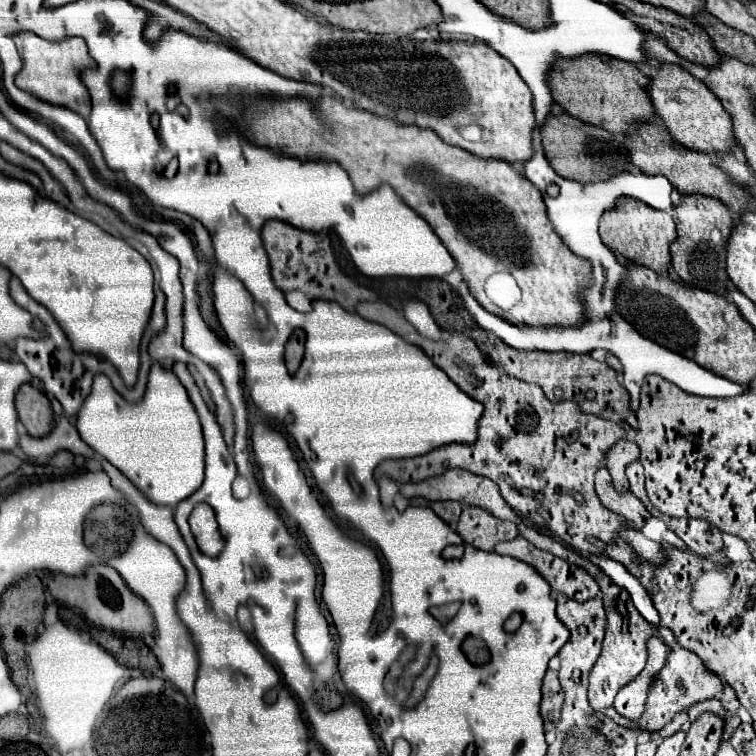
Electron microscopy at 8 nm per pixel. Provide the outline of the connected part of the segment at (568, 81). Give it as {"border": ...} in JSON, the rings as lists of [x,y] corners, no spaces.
{"border":[[[579,55],[573,59],[557,59],[547,75],[551,95],[569,115],[591,125],[599,125],[611,133],[627,133],[637,121],[653,119],[655,111],[647,95],[649,79],[635,63],[619,61],[607,55]]]}

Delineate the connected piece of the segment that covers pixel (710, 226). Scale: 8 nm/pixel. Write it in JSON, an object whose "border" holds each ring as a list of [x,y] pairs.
{"border":[[[683,195],[681,201],[671,209],[673,221],[677,223],[677,239],[671,243],[671,263],[681,281],[689,287],[701,287],[719,295],[727,291],[725,273],[725,243],[733,227],[733,217],[721,199],[707,195]]]}

